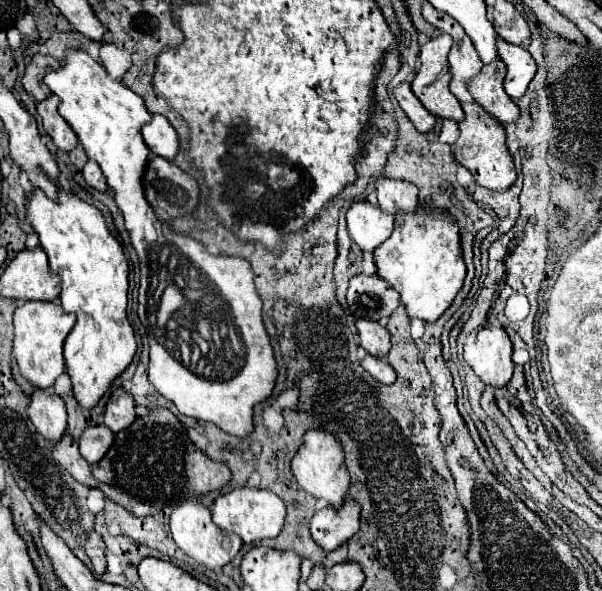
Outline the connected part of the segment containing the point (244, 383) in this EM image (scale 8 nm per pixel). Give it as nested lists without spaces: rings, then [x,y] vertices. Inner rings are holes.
[[[67,48],[65,58],[61,60],[61,66],[45,74],[43,84],[55,96],[59,96],[61,100],[57,108],[59,114],[73,128],[87,156],[101,166],[109,186],[115,192],[117,206],[121,208],[125,216],[125,226],[129,230],[131,244],[137,250],[139,268],[141,268],[137,314],[139,314],[141,324],[145,326],[149,346],[151,346],[149,382],[165,398],[169,398],[179,408],[181,414],[197,418],[197,420],[213,422],[229,434],[247,436],[253,430],[253,406],[269,398],[275,378],[277,378],[277,364],[273,358],[269,336],[261,320],[261,300],[253,286],[253,270],[249,262],[243,258],[235,258],[235,256],[211,256],[201,242],[173,232],[167,222],[161,222],[155,216],[141,188],[141,174],[149,158],[149,150],[141,138],[141,126],[151,120],[151,114],[147,112],[141,96],[131,92],[123,82],[117,82],[115,78],[111,78],[97,60],[93,60],[87,52],[79,48]],[[169,284],[175,284],[179,288],[185,304],[181,310],[175,310],[169,314],[169,318],[161,320],[159,318],[161,296]],[[187,334],[193,340],[185,340],[183,336]]]

